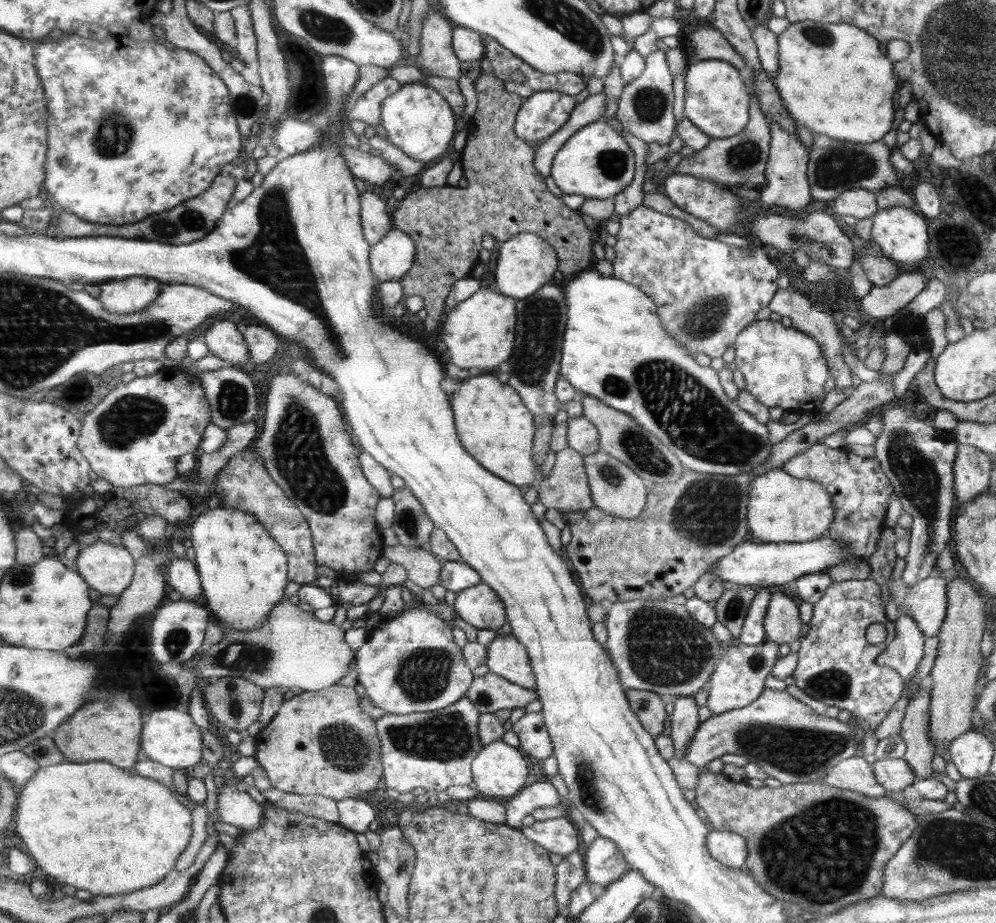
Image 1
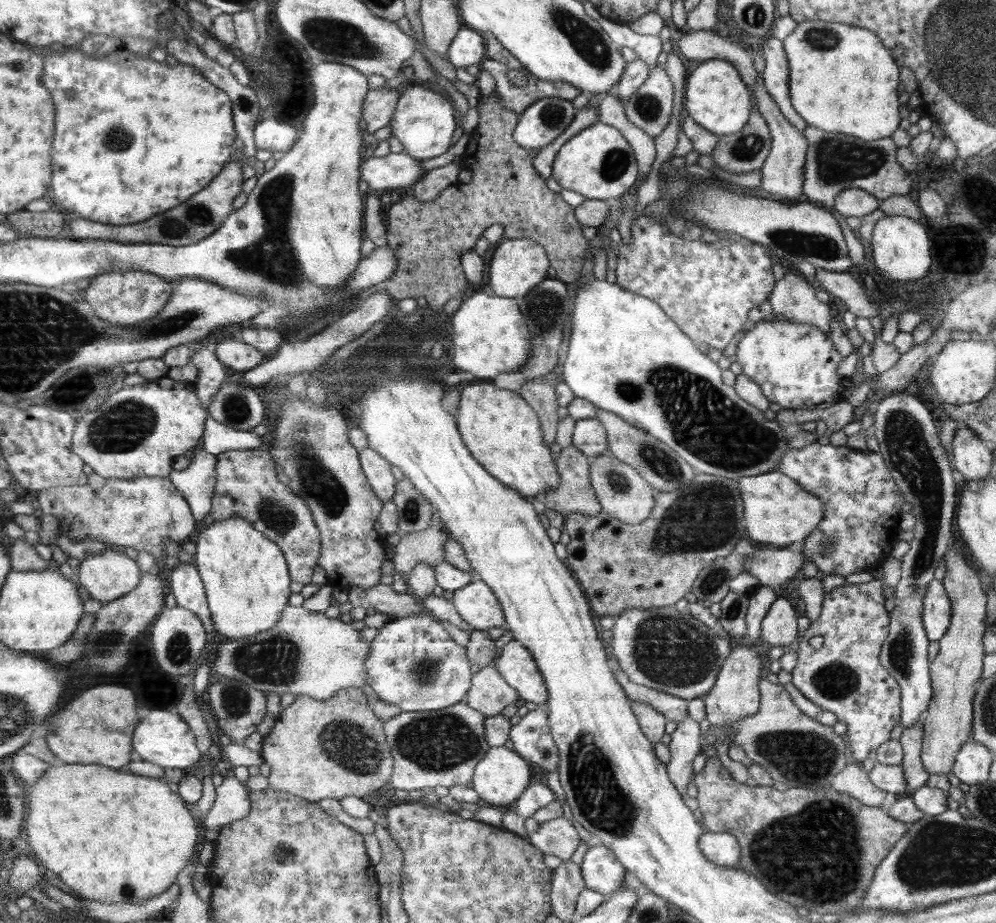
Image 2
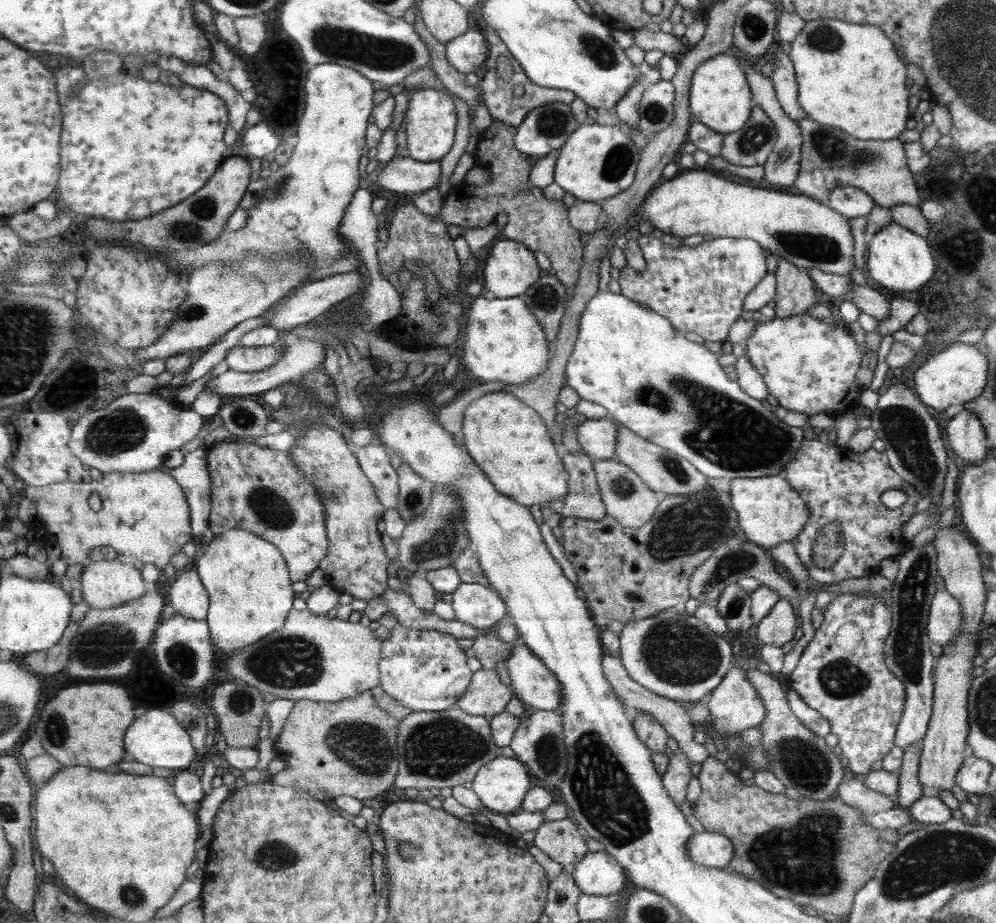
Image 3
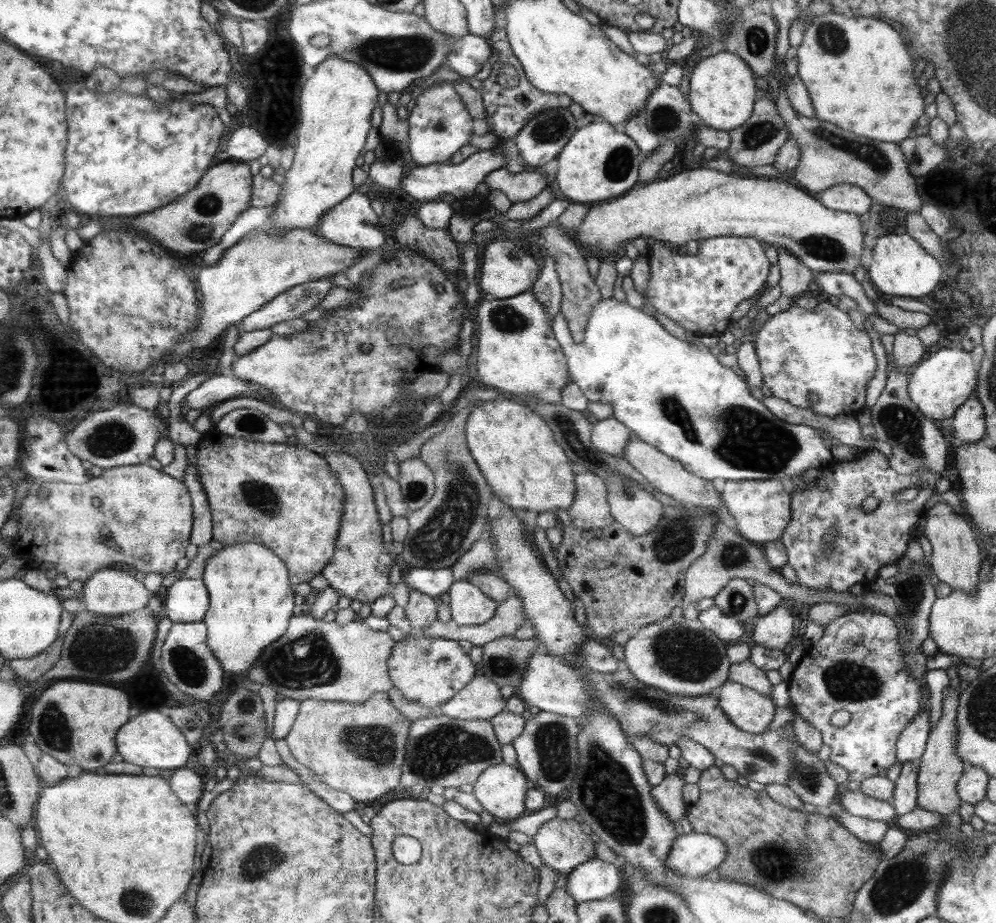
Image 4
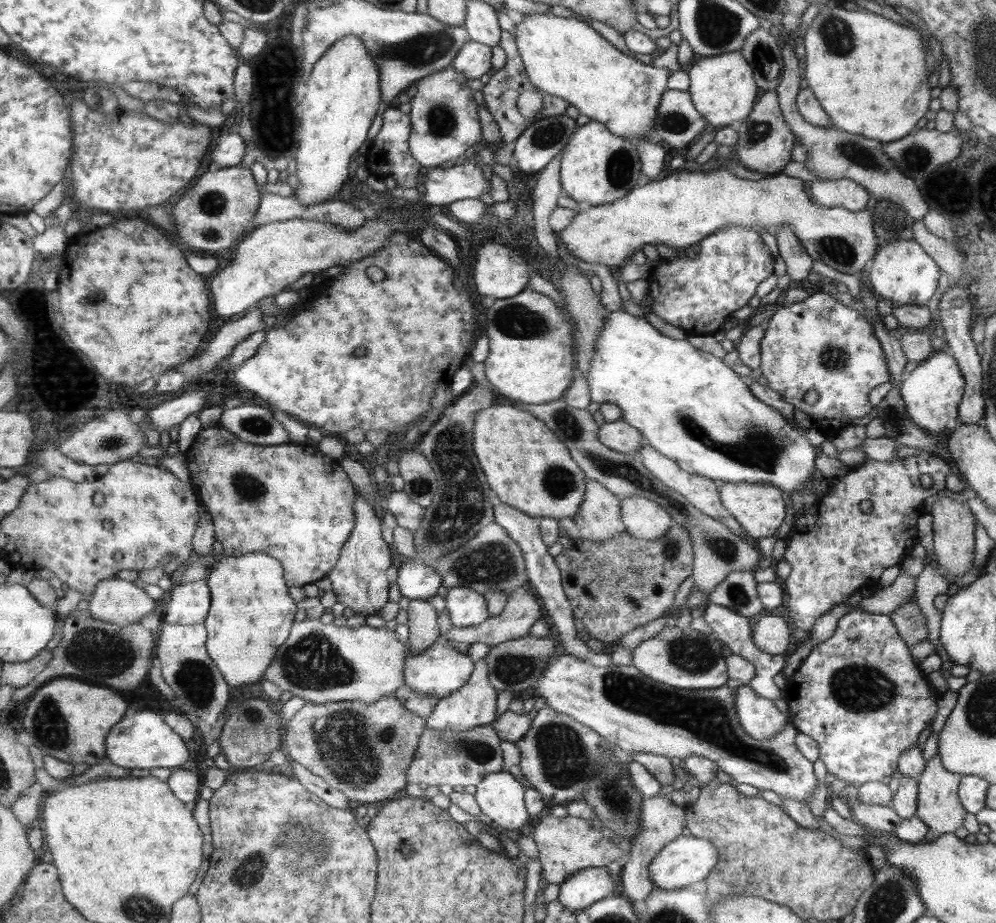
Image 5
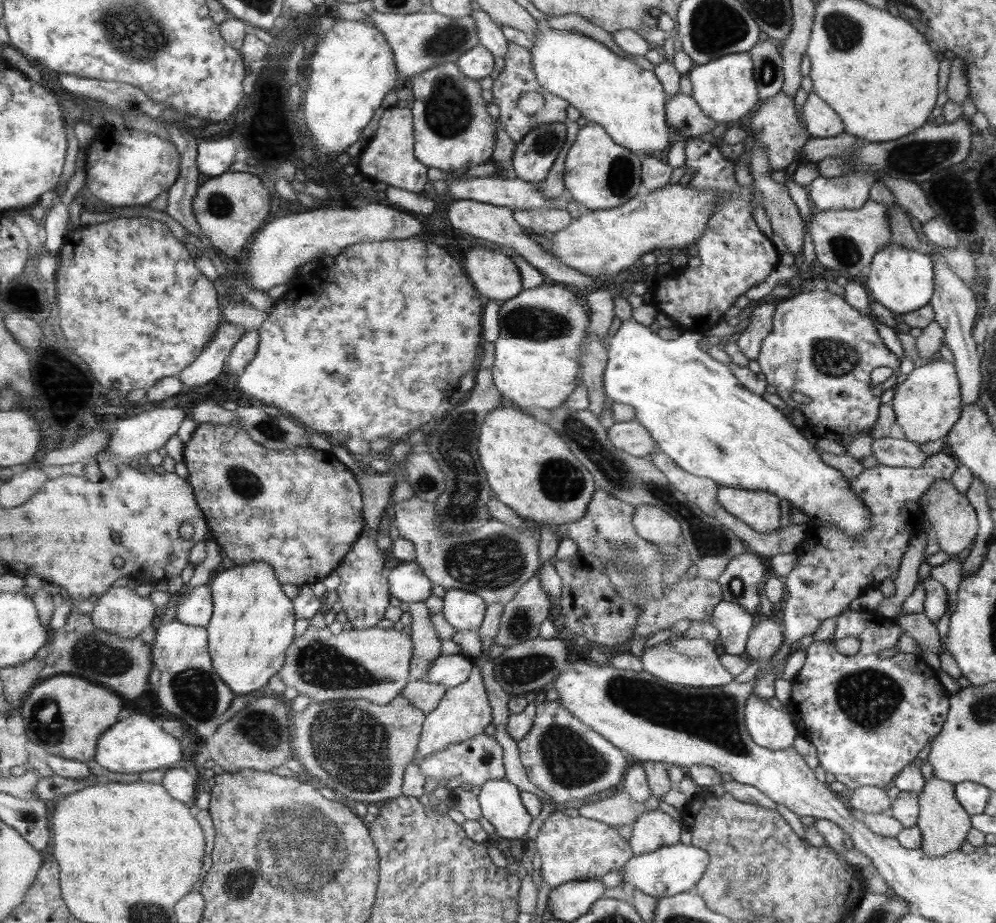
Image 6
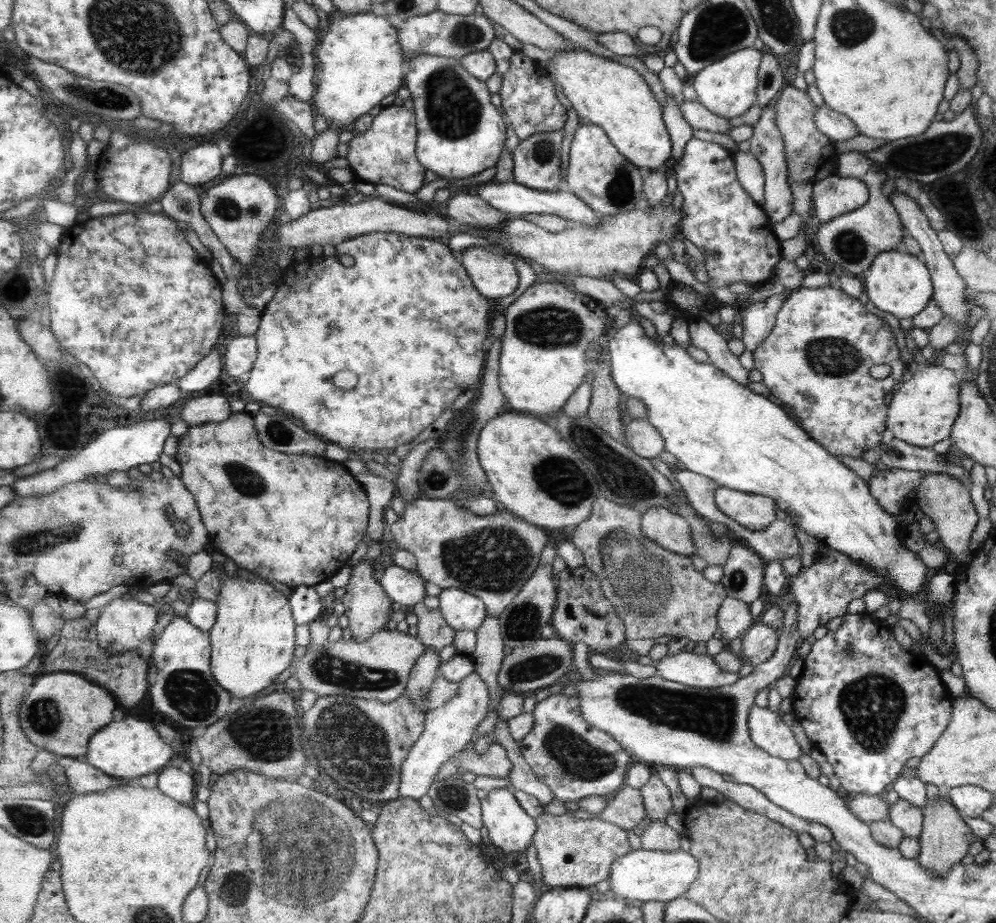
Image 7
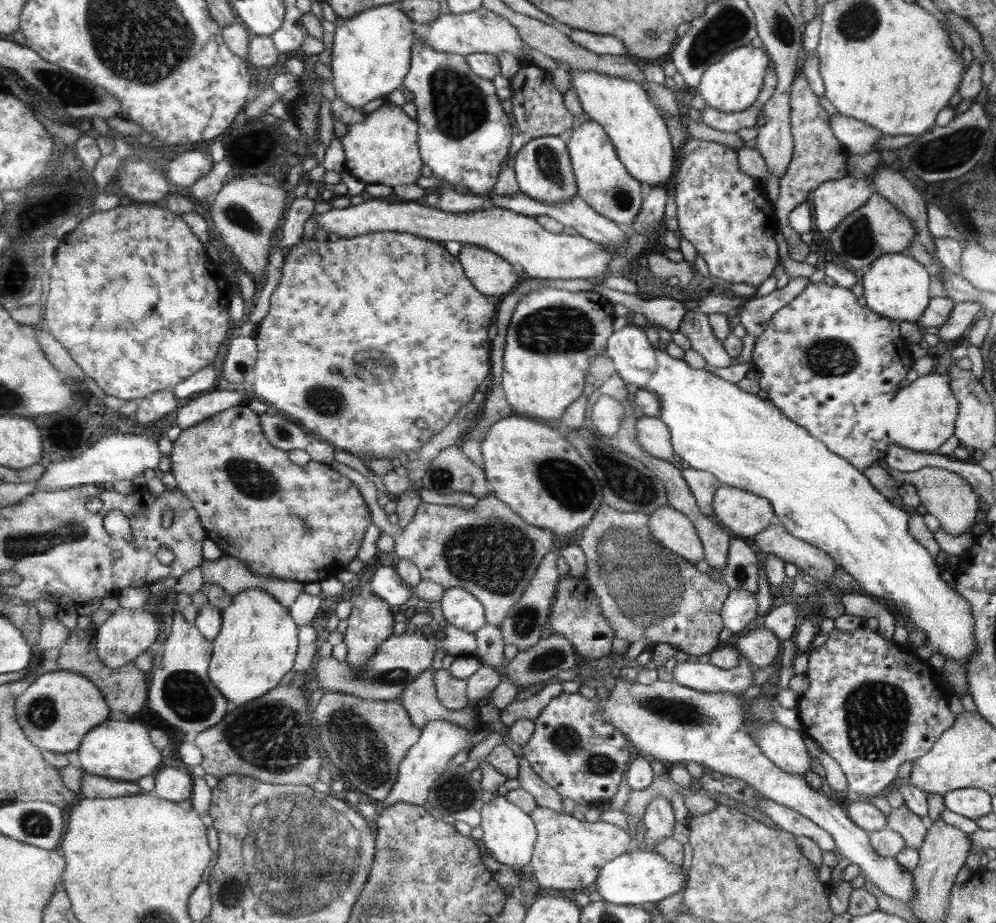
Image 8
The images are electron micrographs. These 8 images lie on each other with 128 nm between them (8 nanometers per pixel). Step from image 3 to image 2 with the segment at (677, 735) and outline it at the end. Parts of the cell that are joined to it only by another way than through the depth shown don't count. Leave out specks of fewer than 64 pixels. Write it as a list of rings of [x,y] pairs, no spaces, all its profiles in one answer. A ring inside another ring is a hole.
[[[618,668],[613,670],[616,683],[624,689],[626,697],[630,699],[631,703],[642,703],[648,705],[652,709],[662,713],[666,721],[672,721],[676,725],[680,725],[680,721],[686,717],[687,704],[685,699],[677,698],[676,696],[658,692],[640,684],[630,682],[627,674]]]

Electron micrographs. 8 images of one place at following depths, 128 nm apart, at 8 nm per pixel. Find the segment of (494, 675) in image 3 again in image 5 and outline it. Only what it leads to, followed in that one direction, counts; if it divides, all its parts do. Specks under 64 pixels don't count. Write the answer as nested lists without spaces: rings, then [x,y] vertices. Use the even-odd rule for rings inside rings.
[[[484,659],[479,660],[475,662],[468,682],[456,692],[452,692],[450,696],[439,700],[432,714],[426,718],[425,726],[436,731],[464,732],[474,727],[491,725],[497,712],[497,694],[498,692],[489,682],[488,665]]]

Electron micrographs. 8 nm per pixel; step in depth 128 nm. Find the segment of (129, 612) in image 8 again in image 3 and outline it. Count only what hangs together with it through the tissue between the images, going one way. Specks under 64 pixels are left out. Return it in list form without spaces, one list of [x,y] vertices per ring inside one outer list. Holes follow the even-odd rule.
[[[120,558],[112,561],[89,561],[81,574],[81,594],[83,600],[94,609],[106,610],[122,606],[131,600],[143,596],[148,587],[139,572],[140,566],[134,561],[122,561]]]

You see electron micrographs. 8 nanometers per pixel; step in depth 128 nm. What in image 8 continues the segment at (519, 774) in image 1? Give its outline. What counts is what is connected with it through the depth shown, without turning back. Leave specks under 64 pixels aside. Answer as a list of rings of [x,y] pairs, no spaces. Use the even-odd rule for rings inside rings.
[[[495,796],[490,802],[483,804],[481,829],[484,831],[482,840],[486,848],[498,862],[513,868],[529,864],[537,839],[537,829],[527,812],[512,804],[505,796]]]

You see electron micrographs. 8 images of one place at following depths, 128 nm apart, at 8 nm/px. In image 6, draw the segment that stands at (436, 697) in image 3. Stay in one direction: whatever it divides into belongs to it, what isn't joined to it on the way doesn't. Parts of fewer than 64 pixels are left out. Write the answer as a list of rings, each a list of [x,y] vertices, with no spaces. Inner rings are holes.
[[[460,654],[437,656],[430,665],[430,684],[440,684],[446,688],[459,686],[470,676],[474,661]]]

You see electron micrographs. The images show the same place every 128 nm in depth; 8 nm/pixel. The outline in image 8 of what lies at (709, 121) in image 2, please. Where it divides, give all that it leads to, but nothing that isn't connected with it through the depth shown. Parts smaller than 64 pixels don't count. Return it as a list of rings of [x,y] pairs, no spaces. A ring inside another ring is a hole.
[[[751,44],[739,46],[724,54],[718,62],[708,66],[698,86],[699,94],[708,103],[708,107],[716,110],[725,113],[746,110],[754,104],[760,94],[770,62],[763,48],[756,48]]]

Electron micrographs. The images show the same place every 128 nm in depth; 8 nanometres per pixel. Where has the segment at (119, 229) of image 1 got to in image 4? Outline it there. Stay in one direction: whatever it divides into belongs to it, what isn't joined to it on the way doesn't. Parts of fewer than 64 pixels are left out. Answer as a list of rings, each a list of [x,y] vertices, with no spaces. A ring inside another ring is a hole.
[[[222,161],[211,166],[192,190],[175,202],[128,221],[128,226],[148,234],[152,241],[178,253],[200,253],[216,246],[234,220],[250,207],[253,175],[249,162]]]

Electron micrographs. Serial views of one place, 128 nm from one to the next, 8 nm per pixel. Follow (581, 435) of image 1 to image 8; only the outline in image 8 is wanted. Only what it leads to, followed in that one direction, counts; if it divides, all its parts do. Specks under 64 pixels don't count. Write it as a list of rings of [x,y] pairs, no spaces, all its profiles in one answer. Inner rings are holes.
[[[643,416],[636,421],[637,441],[652,456],[672,461],[674,456],[668,427],[658,417]]]

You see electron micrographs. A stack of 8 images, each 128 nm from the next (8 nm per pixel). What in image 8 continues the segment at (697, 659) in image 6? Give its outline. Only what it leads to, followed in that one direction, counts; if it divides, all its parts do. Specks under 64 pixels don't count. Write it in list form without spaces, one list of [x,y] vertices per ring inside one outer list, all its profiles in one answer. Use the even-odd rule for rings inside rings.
[[[742,656],[739,663],[729,669],[687,659],[676,665],[672,675],[677,684],[700,692],[742,693],[754,685],[755,672],[750,665],[749,660]]]

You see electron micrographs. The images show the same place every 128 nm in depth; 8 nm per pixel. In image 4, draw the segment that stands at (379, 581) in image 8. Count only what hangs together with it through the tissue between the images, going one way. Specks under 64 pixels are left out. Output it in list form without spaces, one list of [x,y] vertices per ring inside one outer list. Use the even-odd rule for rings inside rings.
[[[416,567],[405,573],[405,583],[409,588],[416,588],[428,596],[440,596],[448,592],[452,583],[456,581],[452,576],[451,567],[432,569]]]

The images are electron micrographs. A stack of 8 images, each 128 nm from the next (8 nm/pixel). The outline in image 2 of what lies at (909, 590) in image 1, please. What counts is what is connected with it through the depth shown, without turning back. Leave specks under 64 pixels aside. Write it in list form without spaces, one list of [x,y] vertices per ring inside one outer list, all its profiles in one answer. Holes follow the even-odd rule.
[[[932,579],[923,600],[923,623],[927,637],[940,640],[951,621],[951,602],[941,580]]]

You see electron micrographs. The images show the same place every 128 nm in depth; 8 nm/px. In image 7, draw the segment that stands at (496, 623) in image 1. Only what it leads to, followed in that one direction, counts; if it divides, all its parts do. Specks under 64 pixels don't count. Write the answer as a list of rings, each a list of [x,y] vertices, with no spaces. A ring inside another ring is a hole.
[[[454,587],[442,589],[439,603],[445,621],[456,631],[475,631],[488,615],[481,598]]]

